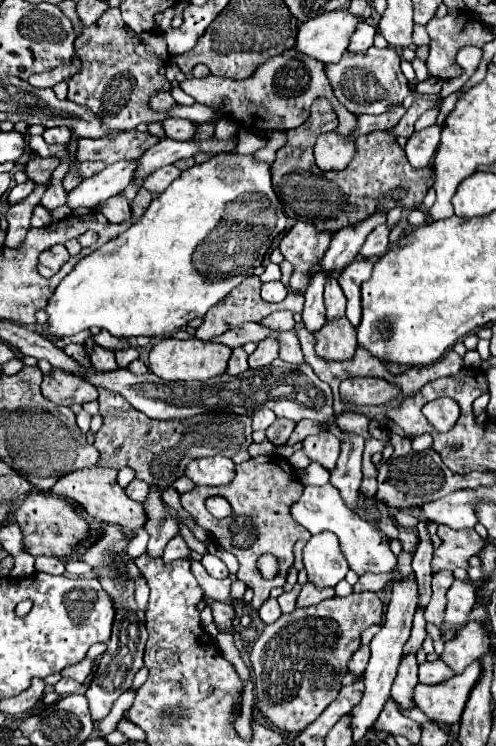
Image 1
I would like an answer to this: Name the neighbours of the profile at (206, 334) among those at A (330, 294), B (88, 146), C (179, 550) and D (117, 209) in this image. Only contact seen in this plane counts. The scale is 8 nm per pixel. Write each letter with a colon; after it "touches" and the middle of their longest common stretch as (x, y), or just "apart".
A: apart
B: apart
C: apart
D: apart

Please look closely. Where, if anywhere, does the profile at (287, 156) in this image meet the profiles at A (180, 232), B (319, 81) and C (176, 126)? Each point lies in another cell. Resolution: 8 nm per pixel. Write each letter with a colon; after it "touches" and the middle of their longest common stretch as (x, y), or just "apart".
A: touches (275, 191)
B: touches (310, 113)
C: apart

